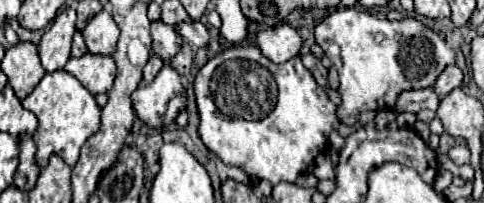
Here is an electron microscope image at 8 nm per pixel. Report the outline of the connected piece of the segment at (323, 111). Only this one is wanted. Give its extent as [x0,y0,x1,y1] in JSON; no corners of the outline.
[195,44,339,186]

